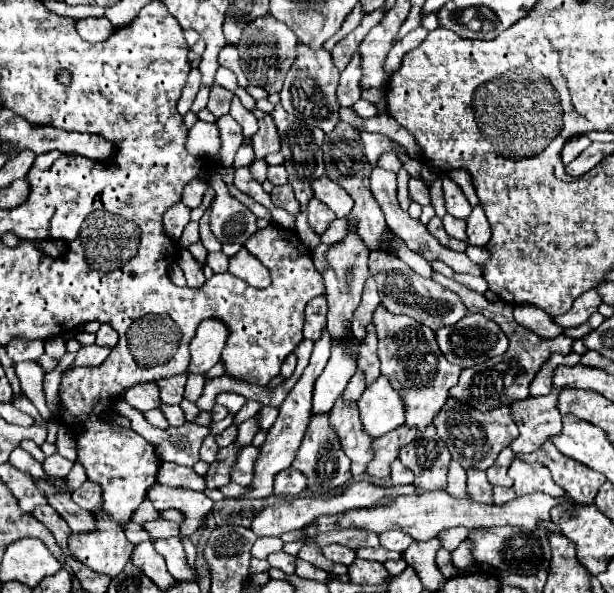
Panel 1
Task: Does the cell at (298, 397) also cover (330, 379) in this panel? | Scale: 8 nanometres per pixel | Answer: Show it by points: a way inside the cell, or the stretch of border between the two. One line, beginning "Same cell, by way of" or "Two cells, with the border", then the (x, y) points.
Two cells, with the border (311, 417), (314, 385), (330, 358), (333, 340)

